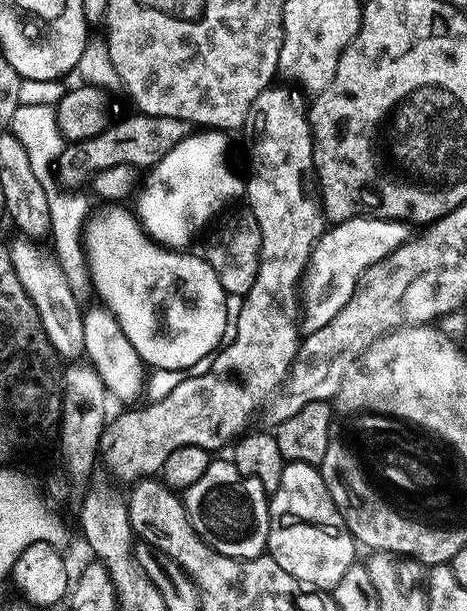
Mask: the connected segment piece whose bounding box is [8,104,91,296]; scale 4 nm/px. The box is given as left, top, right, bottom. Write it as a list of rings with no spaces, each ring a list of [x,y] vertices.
[[[53,105],[46,106],[20,106],[14,112],[8,130],[18,138],[18,142],[26,149],[29,155],[30,167],[41,183],[42,190],[45,191],[46,206],[50,213],[49,241],[52,240],[51,251],[60,269],[62,269],[69,285],[77,296],[84,296],[84,293],[91,289],[91,276],[89,274],[88,260],[84,253],[83,231],[90,211],[88,212],[88,200],[80,195],[79,191],[64,187],[56,173],[55,162],[61,156],[65,146],[65,138],[61,134],[57,124],[56,109]]]

